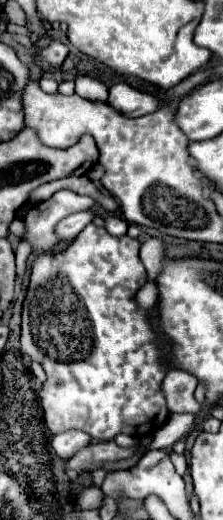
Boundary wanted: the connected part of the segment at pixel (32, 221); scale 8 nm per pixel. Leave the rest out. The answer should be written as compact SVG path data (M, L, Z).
M60 190L50 200L28 208L24 216L26 232L22 240L30 242L34 252L52 252L60 244L60 238L56 234L56 224L62 218L74 212L88 210L92 206L94 206L94 198L80 196L72 190Z

